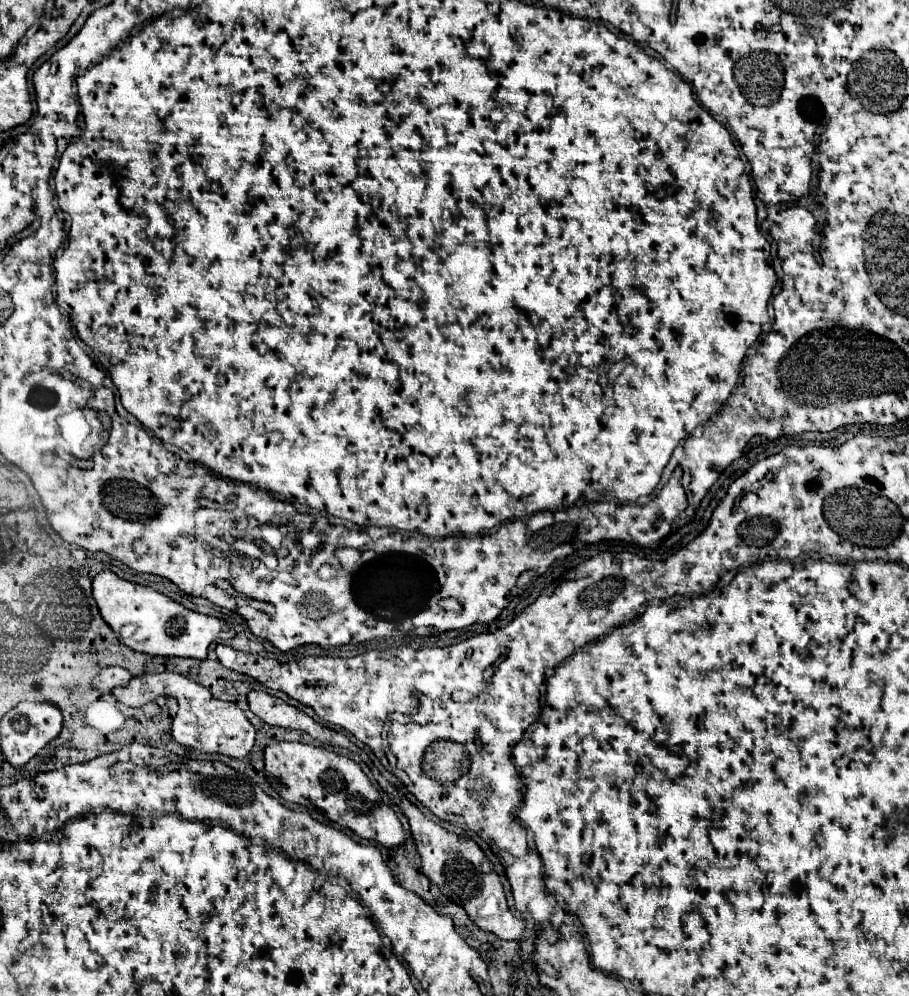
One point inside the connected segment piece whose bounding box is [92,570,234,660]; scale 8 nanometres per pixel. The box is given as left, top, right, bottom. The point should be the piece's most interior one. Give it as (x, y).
(148, 621)

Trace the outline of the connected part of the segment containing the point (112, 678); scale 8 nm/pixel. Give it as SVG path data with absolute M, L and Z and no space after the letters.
M110 666L104 668L96 678L94 678L94 688L102 690L102 692L112 692L112 688L116 686L126 686L132 680L130 672L120 668L120 666Z

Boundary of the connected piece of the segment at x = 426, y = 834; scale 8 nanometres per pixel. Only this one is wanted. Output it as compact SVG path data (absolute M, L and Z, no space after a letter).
M402 810L402 812L410 822L410 830L422 858L422 870L434 884L438 884L442 894L448 896L452 902L464 906L470 920L478 928L494 932L502 940L520 942L524 938L526 920L516 918L508 910L506 896L494 868L490 868L490 872L482 872L482 862L486 862L482 848L470 838L446 832L436 822L428 820L420 810Z

